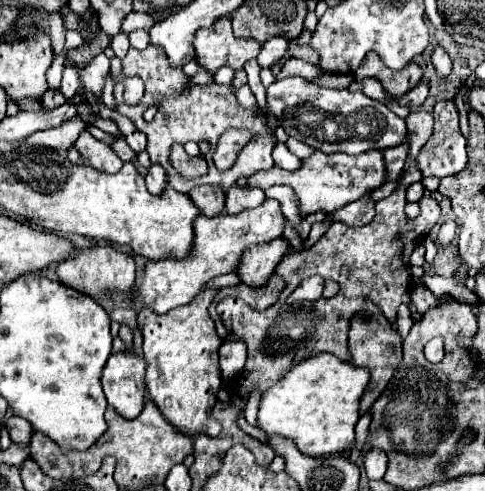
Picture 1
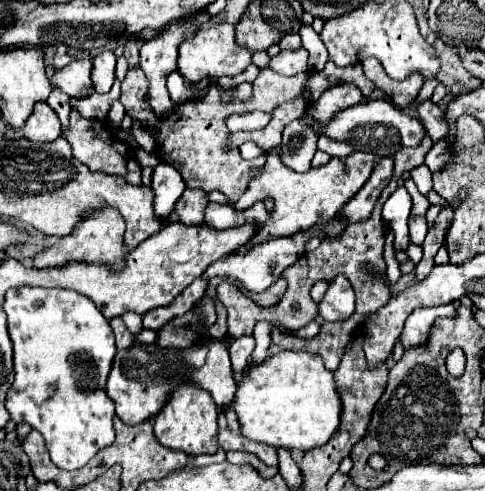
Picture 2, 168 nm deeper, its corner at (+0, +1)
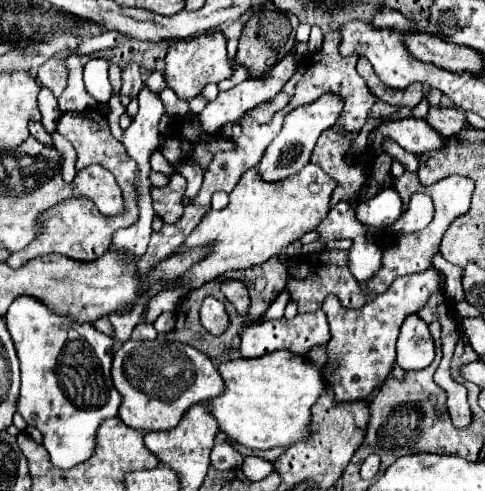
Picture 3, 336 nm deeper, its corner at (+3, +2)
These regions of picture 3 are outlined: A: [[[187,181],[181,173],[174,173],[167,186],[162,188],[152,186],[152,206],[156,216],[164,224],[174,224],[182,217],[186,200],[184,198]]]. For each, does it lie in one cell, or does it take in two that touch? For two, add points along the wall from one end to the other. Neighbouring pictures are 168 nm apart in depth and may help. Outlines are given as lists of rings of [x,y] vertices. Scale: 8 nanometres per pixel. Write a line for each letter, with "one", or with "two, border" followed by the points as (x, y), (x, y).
A: one

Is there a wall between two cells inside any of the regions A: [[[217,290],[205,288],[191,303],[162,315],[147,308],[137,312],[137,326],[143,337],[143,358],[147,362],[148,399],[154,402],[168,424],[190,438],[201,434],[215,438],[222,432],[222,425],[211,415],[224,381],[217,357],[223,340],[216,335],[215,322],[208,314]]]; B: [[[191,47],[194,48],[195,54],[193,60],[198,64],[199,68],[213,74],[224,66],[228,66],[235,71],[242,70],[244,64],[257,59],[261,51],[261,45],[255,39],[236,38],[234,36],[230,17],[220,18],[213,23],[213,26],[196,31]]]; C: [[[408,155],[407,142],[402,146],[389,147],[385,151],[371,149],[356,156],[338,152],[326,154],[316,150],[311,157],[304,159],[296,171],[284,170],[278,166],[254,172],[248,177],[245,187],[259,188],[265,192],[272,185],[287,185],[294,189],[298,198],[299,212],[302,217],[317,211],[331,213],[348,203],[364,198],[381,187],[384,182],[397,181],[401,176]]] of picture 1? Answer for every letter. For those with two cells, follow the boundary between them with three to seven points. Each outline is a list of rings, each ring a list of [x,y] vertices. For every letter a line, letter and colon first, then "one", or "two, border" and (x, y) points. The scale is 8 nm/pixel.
A: one
B: one
C: two, border (381, 151), (385, 169), (385, 181)

